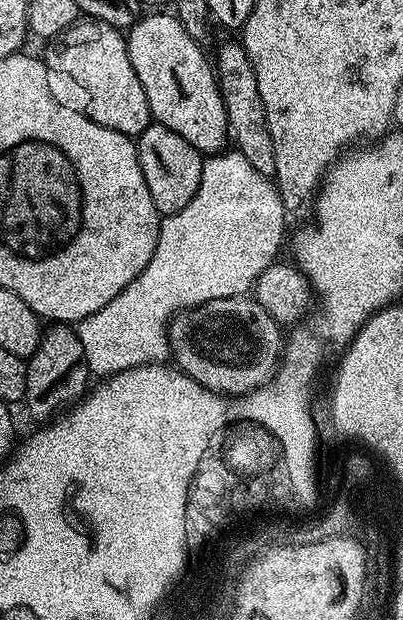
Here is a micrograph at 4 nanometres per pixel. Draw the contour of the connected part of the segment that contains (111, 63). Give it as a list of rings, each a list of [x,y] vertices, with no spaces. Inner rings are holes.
[[[86,16],[72,23],[47,46],[50,46],[44,53],[47,67],[51,71],[59,70],[82,89],[86,97],[84,112],[92,121],[131,136],[142,134],[144,128],[150,126],[148,96],[144,96],[144,87],[136,77],[136,68],[132,68],[132,60],[128,60],[126,39],[119,27]]]

